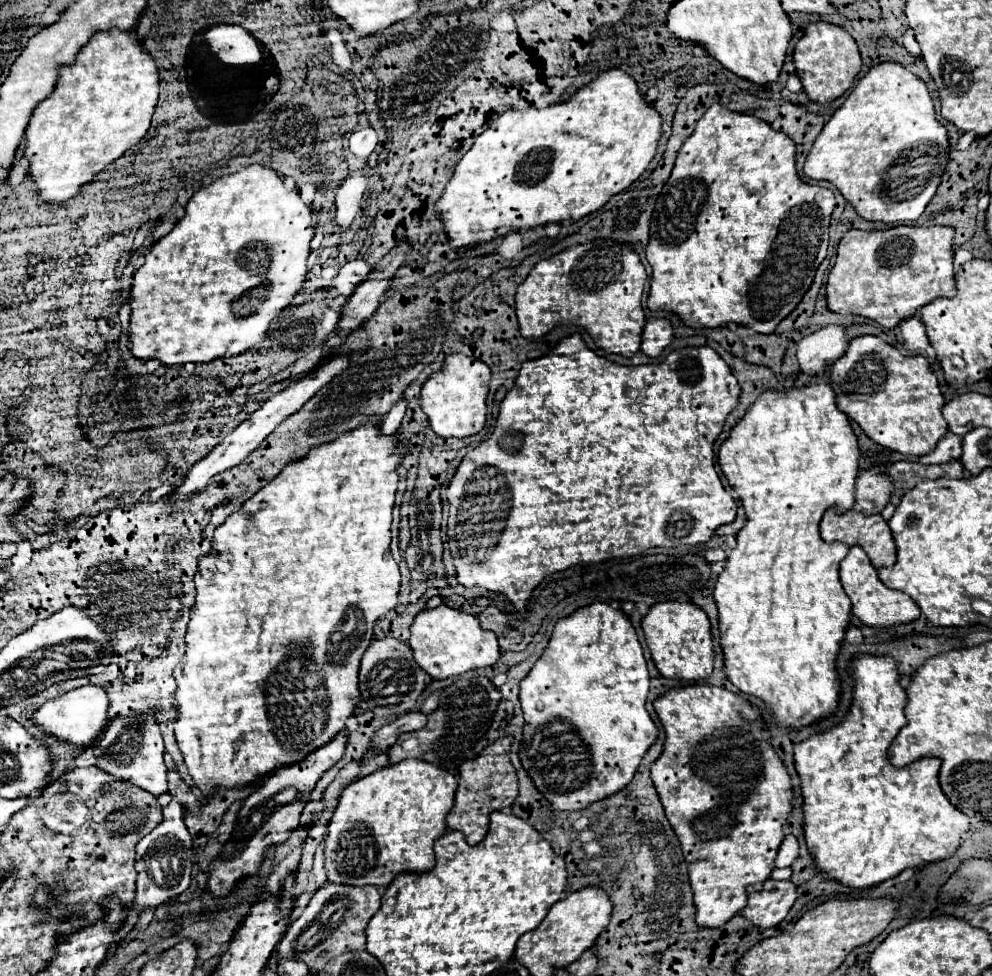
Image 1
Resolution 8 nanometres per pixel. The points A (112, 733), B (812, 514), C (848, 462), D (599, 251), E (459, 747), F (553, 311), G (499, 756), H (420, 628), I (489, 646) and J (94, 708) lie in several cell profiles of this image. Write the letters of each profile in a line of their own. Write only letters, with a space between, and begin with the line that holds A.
A
B C
D F
E
G
H I
J

